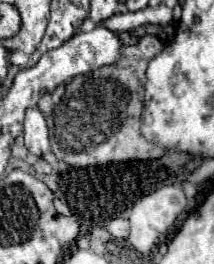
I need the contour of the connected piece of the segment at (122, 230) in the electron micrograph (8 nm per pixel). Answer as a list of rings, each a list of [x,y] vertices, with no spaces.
[[[114,218],[110,224],[108,224],[108,232],[114,236],[114,238],[128,238],[128,230],[130,230],[130,224],[126,218]]]

